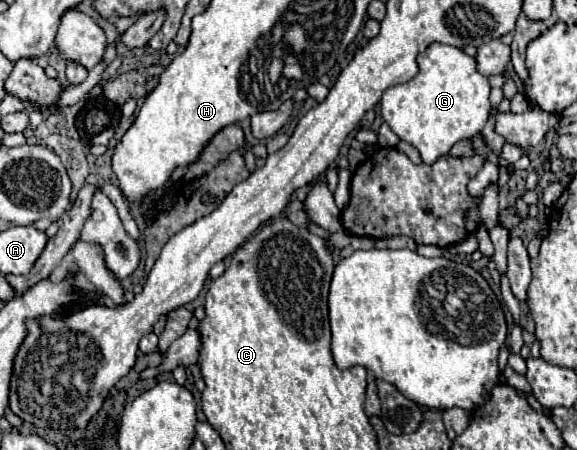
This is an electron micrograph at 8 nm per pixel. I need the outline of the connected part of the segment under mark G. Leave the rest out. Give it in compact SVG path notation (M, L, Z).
M430 44L418 54L418 74L406 84L388 88L380 102L384 122L400 140L412 144L424 164L434 164L462 138L474 138L486 124L490 112L488 78L476 70L476 60L460 48L448 44Z

